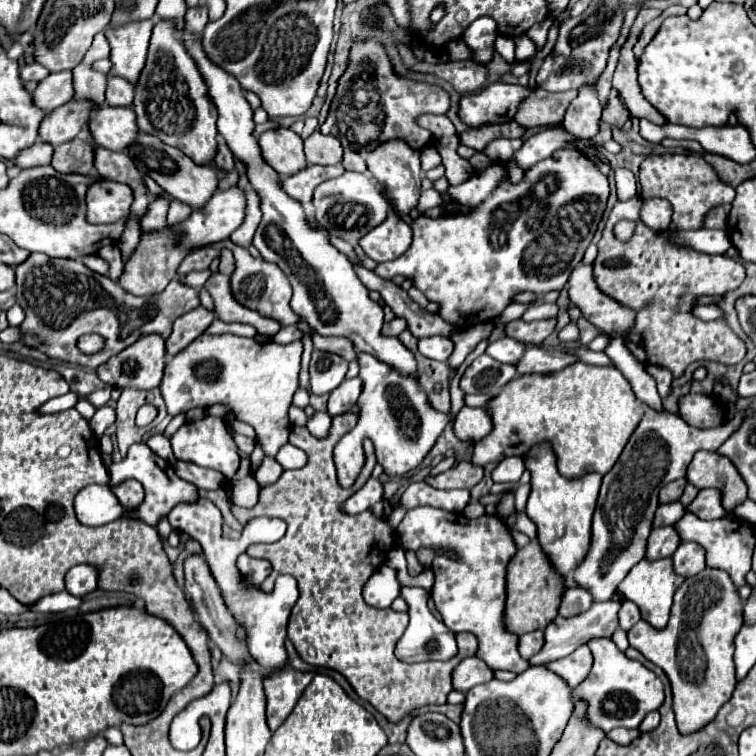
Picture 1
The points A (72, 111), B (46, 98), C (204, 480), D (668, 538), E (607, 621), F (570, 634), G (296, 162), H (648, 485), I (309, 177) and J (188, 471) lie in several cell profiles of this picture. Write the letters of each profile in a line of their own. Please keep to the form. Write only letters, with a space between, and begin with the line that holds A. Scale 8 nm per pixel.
A
B
C J
D
E F
G
H
I

